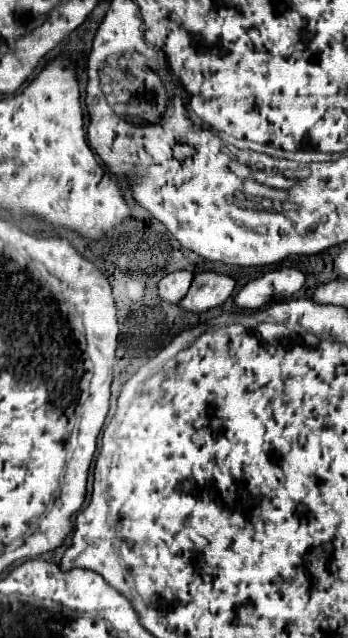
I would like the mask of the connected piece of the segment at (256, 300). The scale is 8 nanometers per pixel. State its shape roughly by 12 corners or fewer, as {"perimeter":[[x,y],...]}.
{"perimeter":[[296,267],[270,271],[236,295],[242,309],[284,301],[302,289]]}

